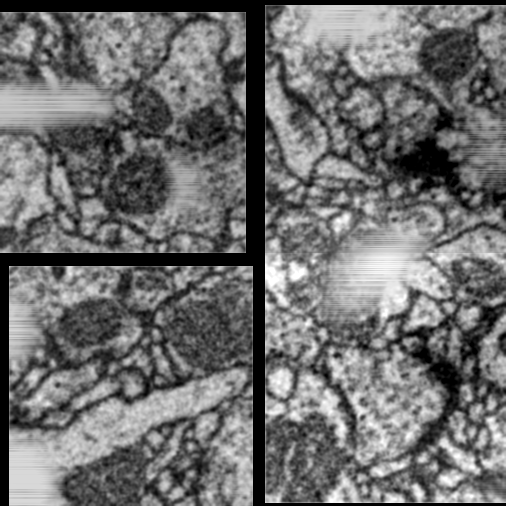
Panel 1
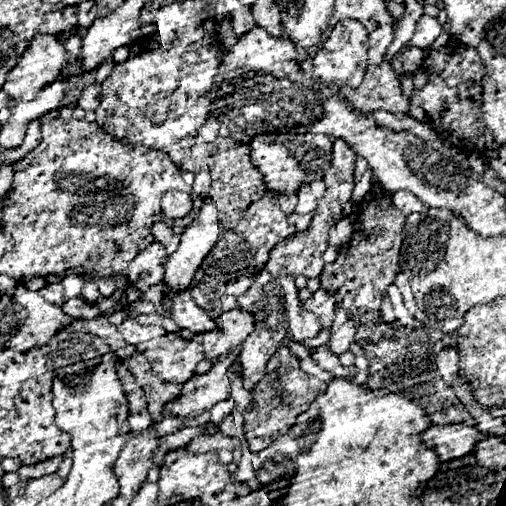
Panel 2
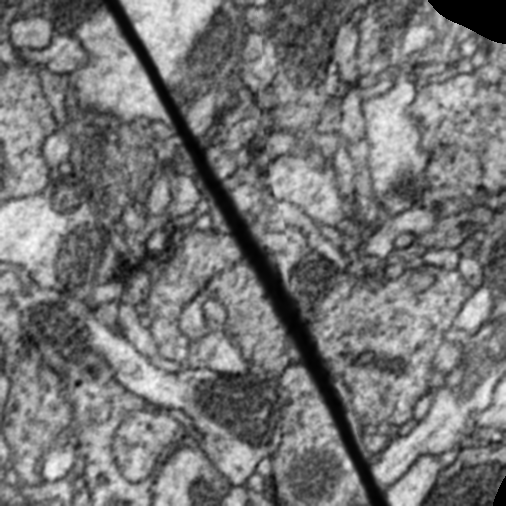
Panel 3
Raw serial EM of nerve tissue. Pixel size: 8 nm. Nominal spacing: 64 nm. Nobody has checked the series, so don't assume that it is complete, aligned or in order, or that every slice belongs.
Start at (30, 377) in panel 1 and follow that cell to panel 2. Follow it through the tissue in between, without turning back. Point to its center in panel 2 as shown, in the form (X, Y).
(203, 444)

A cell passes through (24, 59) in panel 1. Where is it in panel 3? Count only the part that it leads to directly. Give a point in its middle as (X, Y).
(35, 31)

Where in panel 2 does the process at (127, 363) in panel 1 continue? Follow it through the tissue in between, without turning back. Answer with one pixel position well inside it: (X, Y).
(215, 343)

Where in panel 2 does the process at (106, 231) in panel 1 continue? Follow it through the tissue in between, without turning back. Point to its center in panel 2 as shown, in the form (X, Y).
(302, 324)

